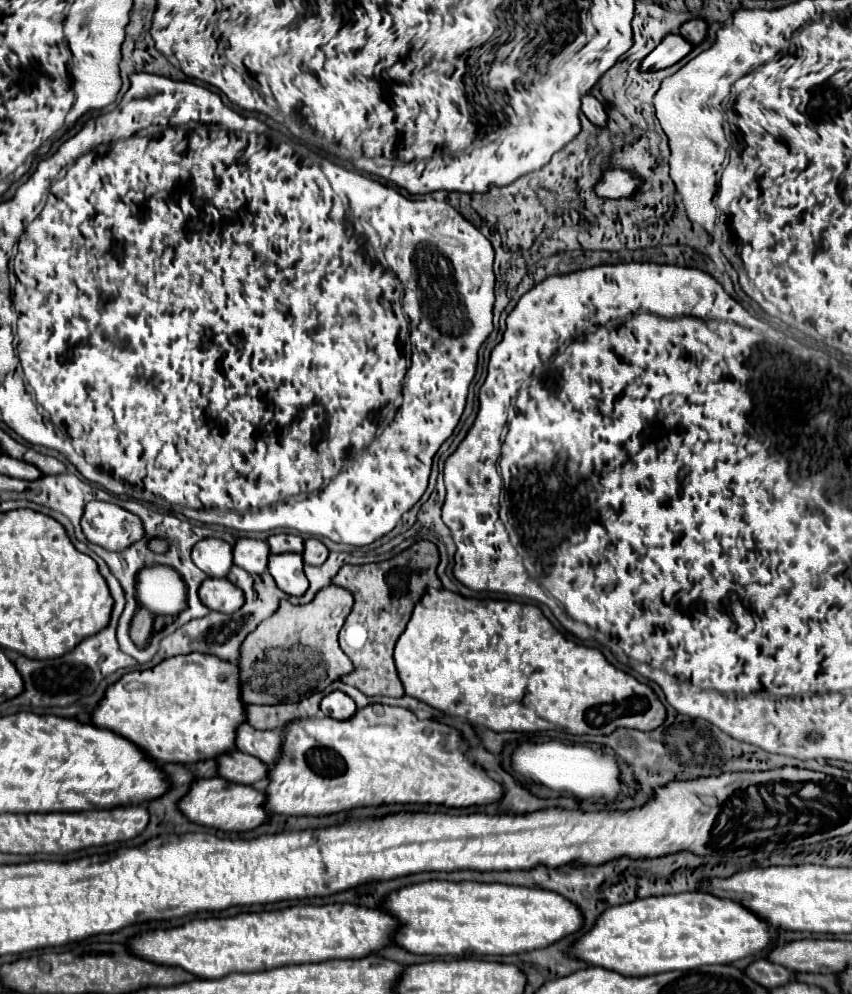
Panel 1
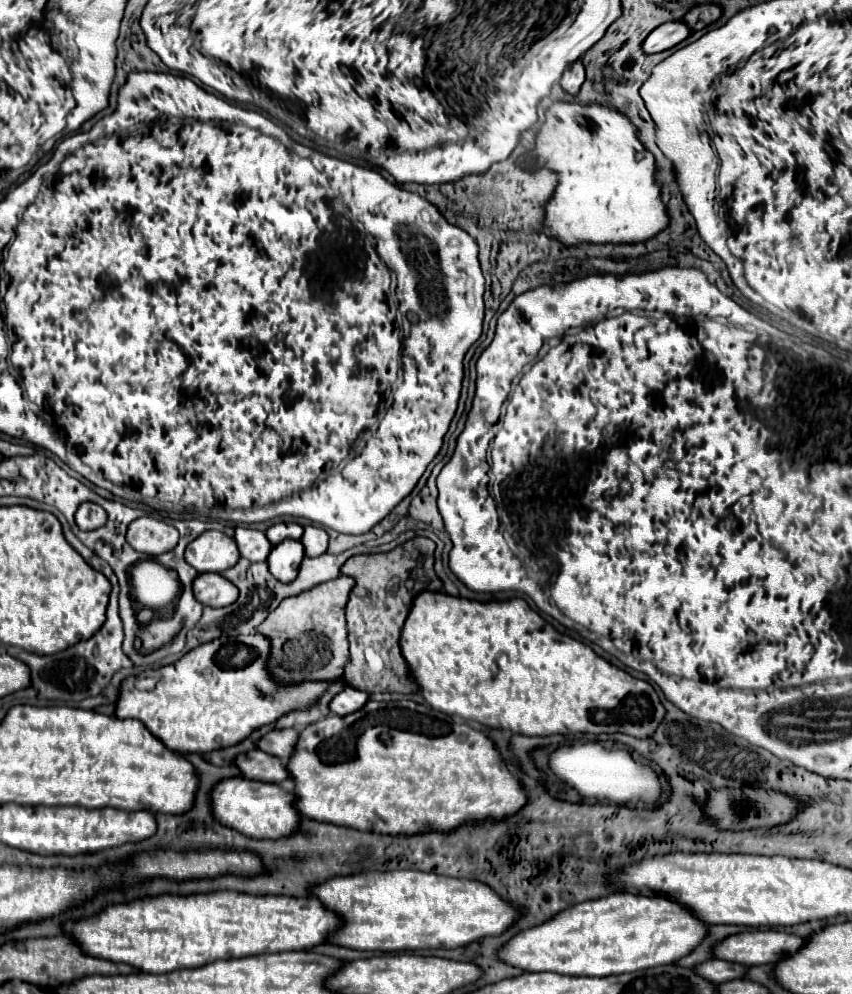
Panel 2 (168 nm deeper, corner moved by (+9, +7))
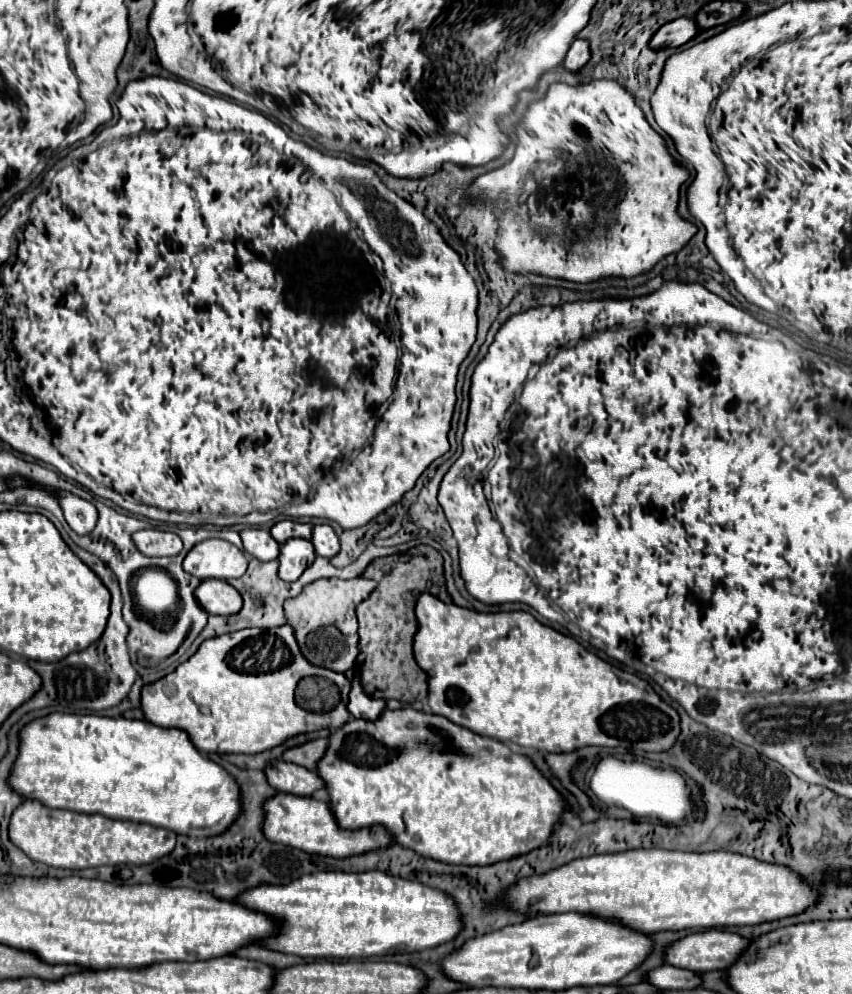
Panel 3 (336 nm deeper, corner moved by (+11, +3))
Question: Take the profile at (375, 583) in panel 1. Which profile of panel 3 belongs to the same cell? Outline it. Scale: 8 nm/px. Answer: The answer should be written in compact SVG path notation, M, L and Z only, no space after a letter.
M423 545L423 547L417 547L417 553L411 553L411 555L403 555L403 557L401 555L389 555L389 557L383 557L383 559L373 561L367 567L367 571L365 571L363 577L375 579L379 583L377 589L371 593L371 597L365 599L357 607L361 653L357 657L355 667L361 671L363 689L365 689L367 695L371 695L375 699L397 699L397 701L403 701L403 703L411 703L411 695L413 695L413 701L423 701L427 697L427 673L423 673L423 669L413 659L413 635L417 633L415 603L417 603L417 597L425 589L431 595L439 597L441 601L451 601L451 595L447 593L447 587L445 587L443 557L433 547Z

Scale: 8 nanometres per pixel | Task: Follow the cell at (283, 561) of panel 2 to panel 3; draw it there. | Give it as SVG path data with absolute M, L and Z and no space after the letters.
M291 539L281 545L279 577L283 581L297 581L303 571L315 561L315 549L307 539Z

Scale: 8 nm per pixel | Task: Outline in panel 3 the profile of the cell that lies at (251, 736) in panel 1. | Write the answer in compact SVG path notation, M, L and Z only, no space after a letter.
M315 739L315 741L309 741L301 747L295 747L295 749L289 749L283 759L289 761L289 763L297 763L297 765L303 765L307 767L309 771L315 771L315 765L319 761L319 757L327 751L327 739Z

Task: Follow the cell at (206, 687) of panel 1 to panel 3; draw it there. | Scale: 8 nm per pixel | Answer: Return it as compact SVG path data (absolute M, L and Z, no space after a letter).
M289 625L273 627L273 629L241 629L233 633L225 633L213 639L207 639L201 643L197 653L189 657L185 663L181 663L173 673L167 677L145 685L141 693L141 709L145 713L145 719L159 727L179 727L189 733L193 745L203 753L263 753L277 745L283 745L287 739L319 729L331 729L333 719L337 717L333 713L313 713L301 709L295 699L295 687L297 683L307 675L323 675L331 679L343 693L343 701L337 709L345 709L345 723L351 719L351 713L347 711L347 695L351 691L351 681L343 673L335 673L331 669L319 669L317 665L311 665L295 641L295 633Z

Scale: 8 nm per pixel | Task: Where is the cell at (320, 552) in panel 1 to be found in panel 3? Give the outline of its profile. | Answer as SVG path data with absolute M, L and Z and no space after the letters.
M317 525L317 527L313 529L313 539L311 539L311 543L315 545L315 551L317 551L317 555L321 555L321 557L331 559L331 557L335 557L335 555L339 553L339 537L337 537L337 533L333 531L331 525Z

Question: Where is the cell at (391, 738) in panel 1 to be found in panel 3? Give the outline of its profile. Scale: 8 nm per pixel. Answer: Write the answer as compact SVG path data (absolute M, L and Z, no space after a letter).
M411 707L399 709L399 711L387 709L387 711L383 711L383 715L377 721L353 719L347 725L343 725L339 731L335 731L329 737L329 749L327 749L325 757L319 761L317 773L319 773L319 777L323 777L323 781L327 785L331 809L333 809L333 813L343 829L363 829L363 827L371 827L375 823L381 823L387 829L391 829L391 833L399 845L409 847L423 857L439 859L443 863L453 863L453 865L493 865L493 863L499 863L505 859L513 859L517 855L531 853L533 849L539 849L543 843L549 843L555 825L561 821L561 815L569 811L569 805L563 799L563 795L531 763L529 757L513 753L501 741L495 741L491 737L481 737L481 735L477 735L461 725L451 723L445 717L439 717L433 713L421 713L421 711L415 711Z

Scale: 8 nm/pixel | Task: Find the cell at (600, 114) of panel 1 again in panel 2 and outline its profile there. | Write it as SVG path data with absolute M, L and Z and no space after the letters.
M575 61L575 63L571 65L571 69L567 69L567 71L563 73L559 85L561 85L567 93L577 95L579 89L581 89L581 85L583 85L583 81L585 81L585 69L583 69L583 63L581 63L581 61Z

